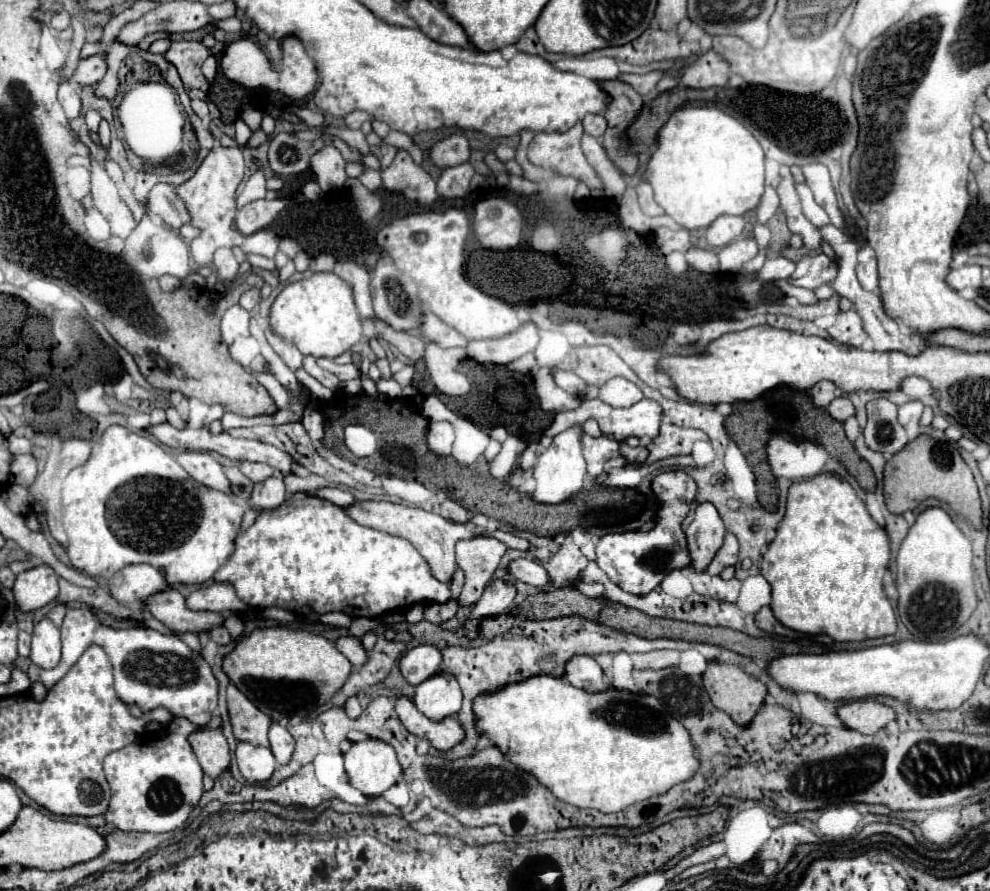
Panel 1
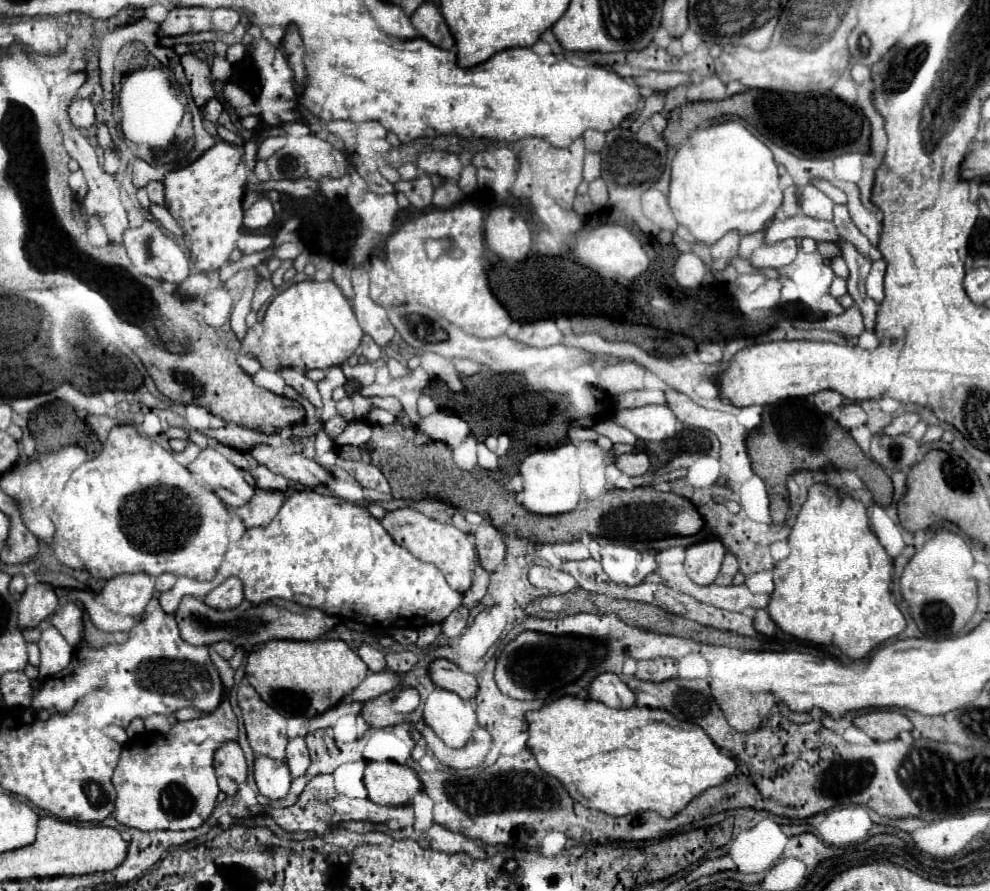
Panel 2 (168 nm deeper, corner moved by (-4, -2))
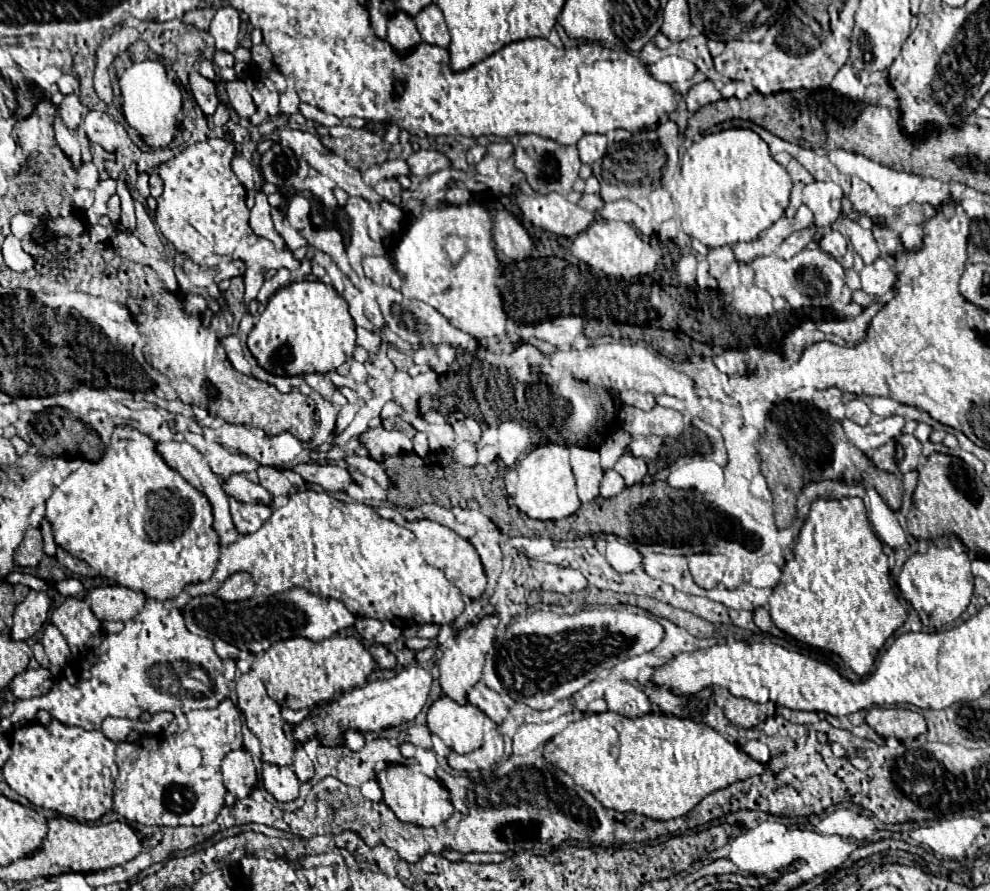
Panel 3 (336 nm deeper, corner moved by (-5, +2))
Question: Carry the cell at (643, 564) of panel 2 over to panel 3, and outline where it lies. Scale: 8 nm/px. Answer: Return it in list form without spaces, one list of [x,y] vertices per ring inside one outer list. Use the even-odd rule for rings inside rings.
[[[609,539],[607,541],[607,551],[605,557],[609,561],[609,565],[619,571],[619,573],[631,573],[631,571],[639,571],[641,569],[641,555],[635,547],[621,543],[619,539]]]

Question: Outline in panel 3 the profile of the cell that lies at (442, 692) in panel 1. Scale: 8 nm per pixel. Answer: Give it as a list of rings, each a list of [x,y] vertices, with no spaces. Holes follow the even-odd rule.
[[[439,697],[427,713],[427,729],[451,751],[471,753],[483,743],[487,717],[473,705],[457,705],[449,697]]]

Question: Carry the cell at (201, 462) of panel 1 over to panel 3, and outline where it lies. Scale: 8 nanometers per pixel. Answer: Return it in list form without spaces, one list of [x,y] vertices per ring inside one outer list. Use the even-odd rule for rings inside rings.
[[[233,475],[223,483],[225,491],[229,497],[241,501],[241,503],[253,503],[253,501],[261,501],[261,505],[273,505],[273,497],[267,493],[265,487],[261,487],[259,483],[251,483],[247,481],[243,475]]]

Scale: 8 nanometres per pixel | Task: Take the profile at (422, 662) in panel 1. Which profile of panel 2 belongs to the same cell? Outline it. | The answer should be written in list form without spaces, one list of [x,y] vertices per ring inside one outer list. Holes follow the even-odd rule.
[[[434,659],[428,665],[428,677],[436,687],[454,691],[464,699],[474,697],[474,693],[478,689],[474,675],[464,673],[456,663],[452,663],[448,659]]]

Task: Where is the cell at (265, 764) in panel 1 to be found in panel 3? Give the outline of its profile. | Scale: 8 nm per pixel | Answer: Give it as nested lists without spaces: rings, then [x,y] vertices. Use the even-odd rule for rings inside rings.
[[[263,765],[263,785],[279,803],[289,803],[299,797],[301,781],[291,767]]]

